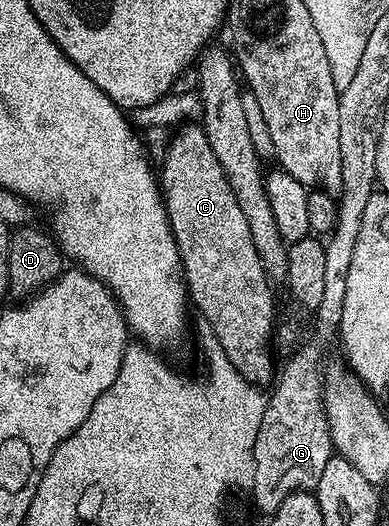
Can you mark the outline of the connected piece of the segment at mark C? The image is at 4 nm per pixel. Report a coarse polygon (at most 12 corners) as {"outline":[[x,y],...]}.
{"outline":[[200,122],[161,197],[187,295],[227,361],[275,379],[273,291]]}

